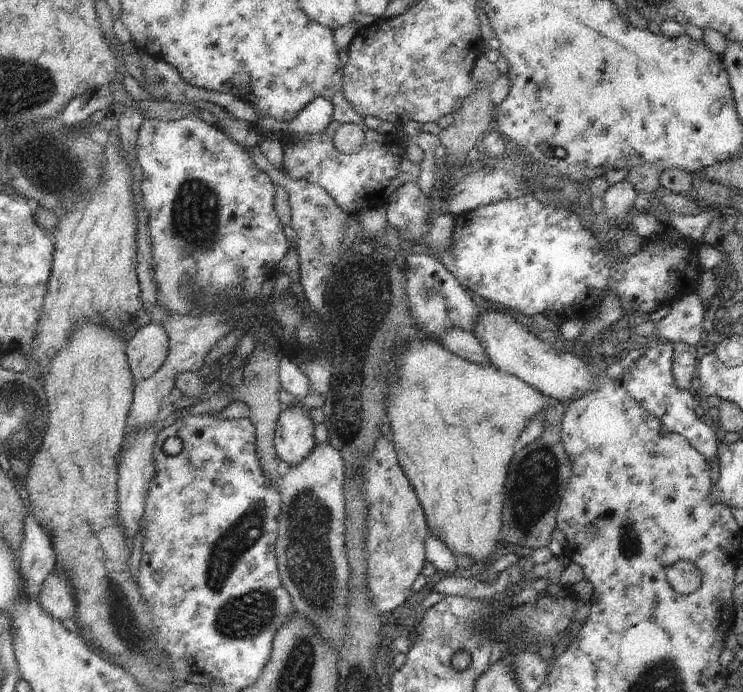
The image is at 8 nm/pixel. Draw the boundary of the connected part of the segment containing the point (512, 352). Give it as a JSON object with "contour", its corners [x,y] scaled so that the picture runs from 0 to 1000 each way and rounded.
{"contour":[[[650,447],[638,486],[654,506],[659,527],[727,564],[740,579],[769,581],[783,575],[791,564],[797,566],[802,561],[799,540],[790,527],[793,519],[785,522],[778,513],[755,510],[731,487],[713,480],[705,468],[689,460],[682,449]]]}

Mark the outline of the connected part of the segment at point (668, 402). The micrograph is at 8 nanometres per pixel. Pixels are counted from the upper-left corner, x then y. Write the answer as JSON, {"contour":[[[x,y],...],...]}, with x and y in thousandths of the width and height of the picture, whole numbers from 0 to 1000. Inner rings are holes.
{"contour":[[[888,493],[884,500],[869,503],[855,500],[847,507],[838,509],[836,520],[826,526],[816,526],[809,522],[806,526],[814,535],[818,546],[826,546],[834,552],[834,558],[873,595],[878,595],[896,624],[914,626],[929,639],[937,650],[950,662],[953,673],[964,678],[966,673],[965,646],[969,642],[969,626],[960,613],[952,607],[939,605],[934,590],[938,574],[933,565],[923,565],[910,558],[904,540],[906,496]]]}

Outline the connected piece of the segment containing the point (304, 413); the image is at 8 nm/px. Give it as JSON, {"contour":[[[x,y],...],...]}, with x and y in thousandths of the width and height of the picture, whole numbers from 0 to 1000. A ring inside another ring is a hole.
{"contour":[[[409,587],[382,592],[377,601],[370,642],[386,675],[404,673],[425,649],[425,613]]]}

